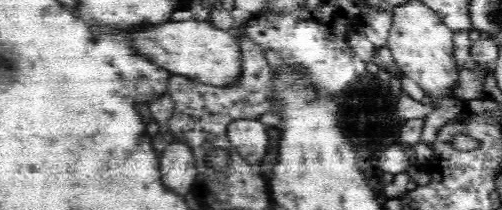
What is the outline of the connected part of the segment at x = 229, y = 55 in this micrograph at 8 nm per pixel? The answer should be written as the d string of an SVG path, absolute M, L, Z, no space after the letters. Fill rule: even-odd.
M184 20L166 24L164 28L148 30L138 36L138 46L150 60L168 68L176 75L190 77L200 84L228 88L239 84L244 70L243 44L235 30L214 28L210 22Z

